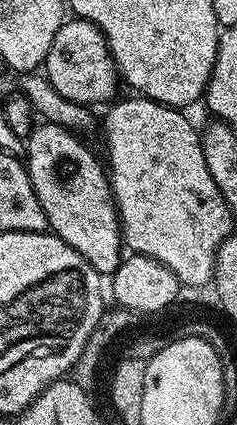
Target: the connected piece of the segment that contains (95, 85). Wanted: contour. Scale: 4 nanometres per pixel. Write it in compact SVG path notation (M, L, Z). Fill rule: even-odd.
M70 17L63 22L52 41L52 49L48 49L44 74L56 93L60 93L60 97L68 97L68 101L106 105L119 94L120 76L114 59L110 56L110 47L100 28L89 19Z

